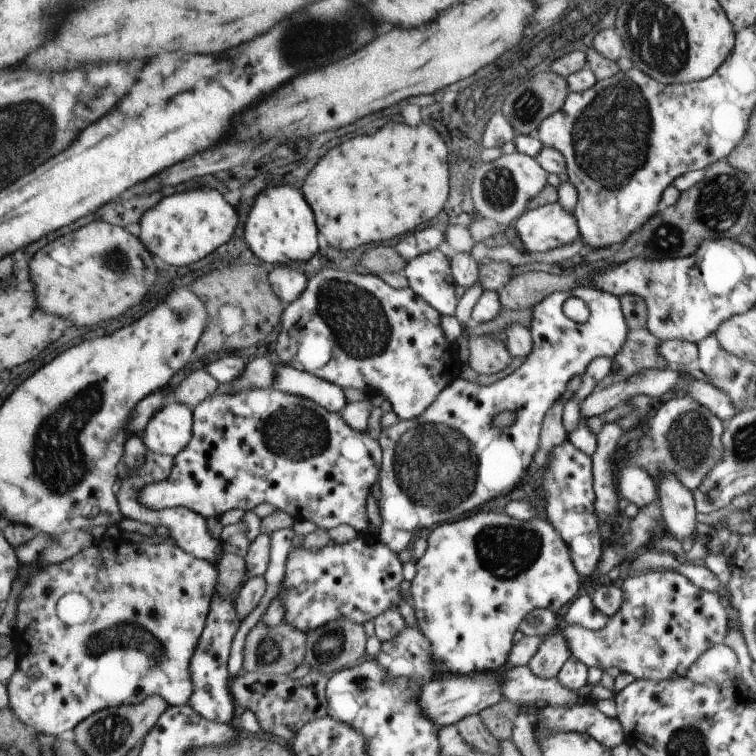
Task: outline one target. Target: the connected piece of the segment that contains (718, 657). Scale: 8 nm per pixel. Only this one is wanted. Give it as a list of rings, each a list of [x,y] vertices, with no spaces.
[[[716,645],[689,666],[684,677],[691,683],[721,683],[737,676],[736,654],[727,646]]]

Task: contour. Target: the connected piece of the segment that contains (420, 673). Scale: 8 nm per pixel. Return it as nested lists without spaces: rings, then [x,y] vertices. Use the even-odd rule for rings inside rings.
[[[407,624],[396,636],[380,642],[374,659],[384,668],[389,678],[412,679],[419,686],[433,679],[451,676],[450,673],[434,674],[430,666],[429,642],[426,642],[418,629]]]

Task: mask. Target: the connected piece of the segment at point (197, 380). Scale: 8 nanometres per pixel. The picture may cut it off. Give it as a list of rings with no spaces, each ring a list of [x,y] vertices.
[[[202,368],[192,372],[178,387],[173,389],[173,399],[185,405],[197,407],[220,390],[220,383]]]

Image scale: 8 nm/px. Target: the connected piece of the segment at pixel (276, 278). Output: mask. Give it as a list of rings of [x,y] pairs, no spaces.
[[[289,265],[277,266],[268,278],[272,290],[286,308],[305,293],[307,279],[300,269],[290,268]]]

